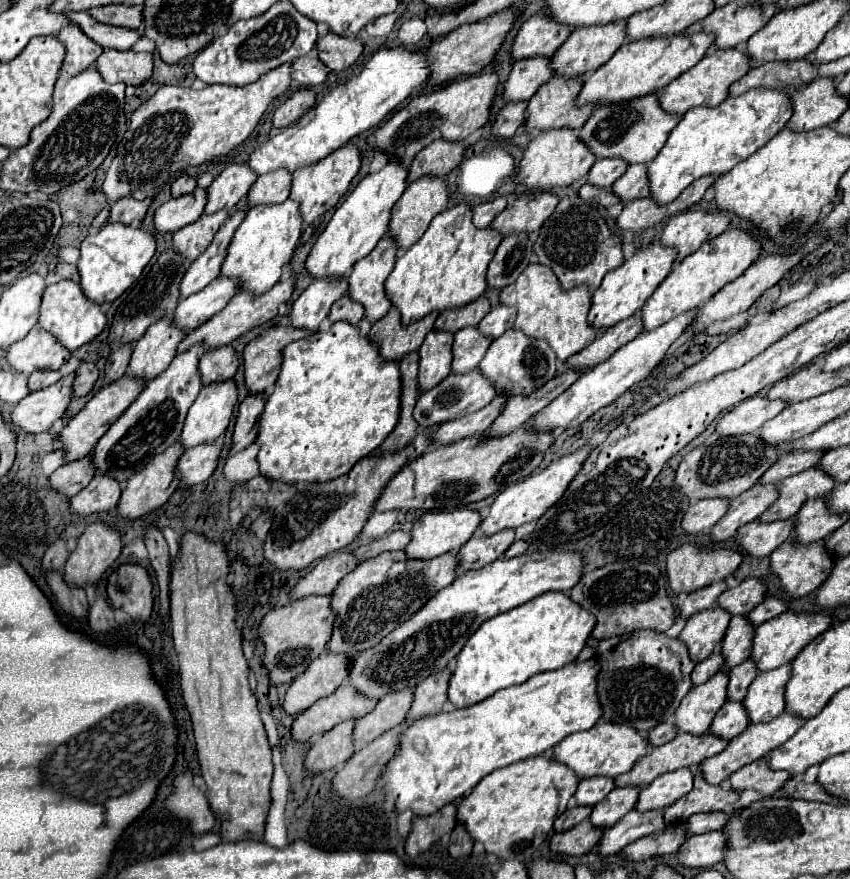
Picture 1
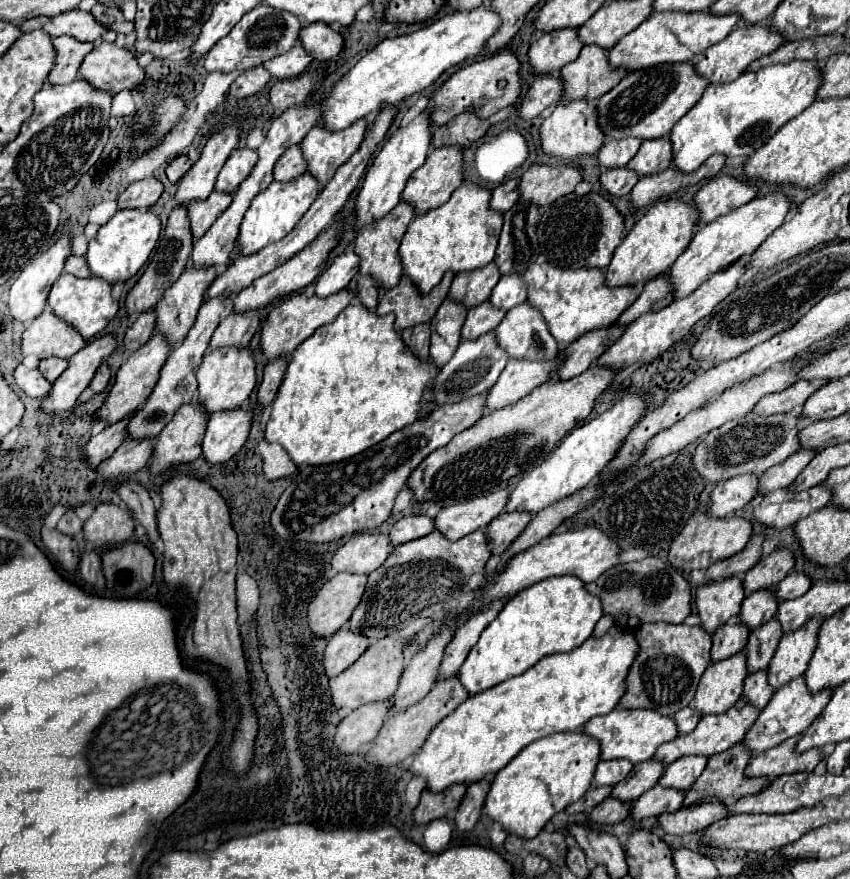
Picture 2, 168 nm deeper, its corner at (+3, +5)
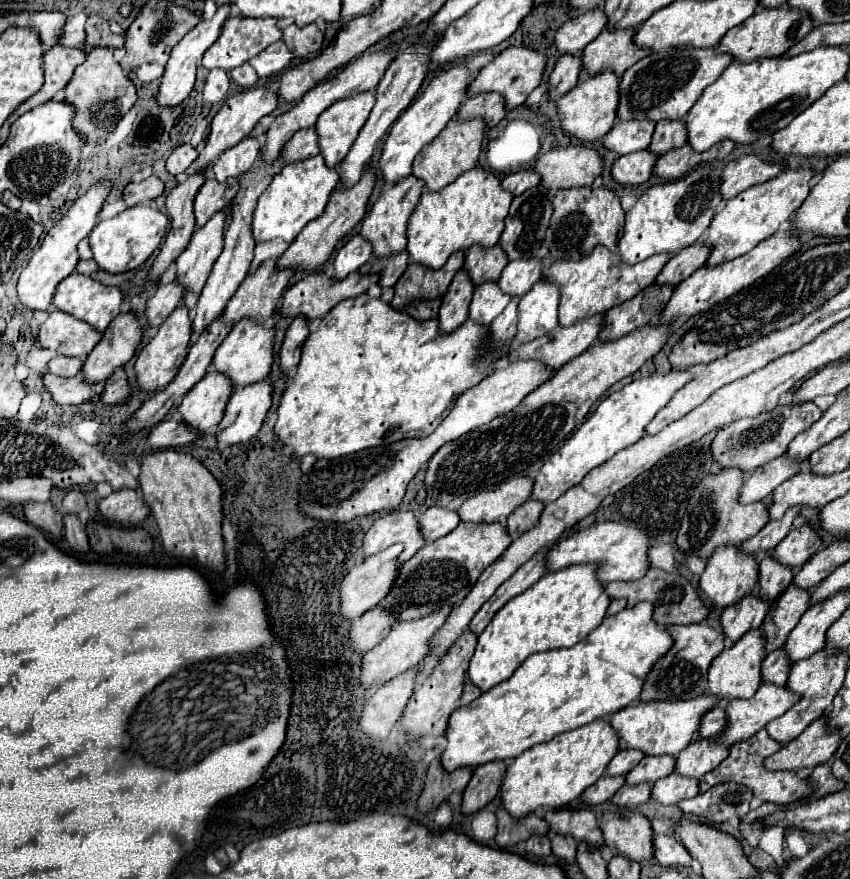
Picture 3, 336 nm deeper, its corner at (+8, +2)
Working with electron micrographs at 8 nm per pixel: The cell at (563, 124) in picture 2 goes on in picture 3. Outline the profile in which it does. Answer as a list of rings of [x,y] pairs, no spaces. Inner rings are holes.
[[[597,74],[595,78],[581,78],[581,82],[569,90],[563,98],[557,100],[559,112],[565,114],[563,130],[579,140],[593,142],[605,136],[615,126],[615,106],[619,106],[619,82],[617,74]]]

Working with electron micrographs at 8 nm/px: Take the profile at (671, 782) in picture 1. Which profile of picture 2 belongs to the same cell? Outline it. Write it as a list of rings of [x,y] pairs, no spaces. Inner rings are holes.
[[[702,755],[700,757],[682,757],[664,769],[664,775],[658,779],[658,785],[676,787],[680,791],[686,791],[700,777],[704,767],[706,767],[706,757]]]

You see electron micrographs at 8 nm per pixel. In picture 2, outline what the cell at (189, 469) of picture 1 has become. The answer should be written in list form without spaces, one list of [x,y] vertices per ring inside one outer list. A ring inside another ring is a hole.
[[[242,405],[234,411],[212,413],[202,439],[202,457],[212,465],[228,461],[248,439],[250,421],[252,411],[248,405]]]

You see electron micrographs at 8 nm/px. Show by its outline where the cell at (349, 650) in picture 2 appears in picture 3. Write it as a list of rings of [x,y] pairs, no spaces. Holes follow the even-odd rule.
[[[377,606],[367,610],[353,626],[351,626],[351,638],[349,642],[355,646],[355,650],[367,652],[375,648],[395,626],[395,618],[387,614],[387,610],[379,610]]]

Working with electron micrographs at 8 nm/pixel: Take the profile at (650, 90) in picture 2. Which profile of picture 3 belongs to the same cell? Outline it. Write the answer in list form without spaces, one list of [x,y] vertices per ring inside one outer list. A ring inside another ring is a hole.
[[[675,48],[669,52],[653,52],[623,74],[617,116],[619,120],[679,120],[691,110],[703,90],[715,82],[731,62],[733,56],[721,52],[719,48]]]

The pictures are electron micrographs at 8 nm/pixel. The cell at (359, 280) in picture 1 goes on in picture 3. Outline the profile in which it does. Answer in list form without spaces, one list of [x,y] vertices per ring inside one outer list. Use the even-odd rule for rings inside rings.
[[[409,174],[407,178],[399,180],[397,184],[385,188],[381,192],[381,196],[377,198],[371,212],[365,216],[365,220],[361,224],[361,234],[373,244],[375,258],[391,256],[391,254],[405,250],[405,246],[407,246],[407,220],[409,220],[415,204],[419,202],[423,188],[425,188],[425,182],[421,178],[415,178],[413,174]]]

